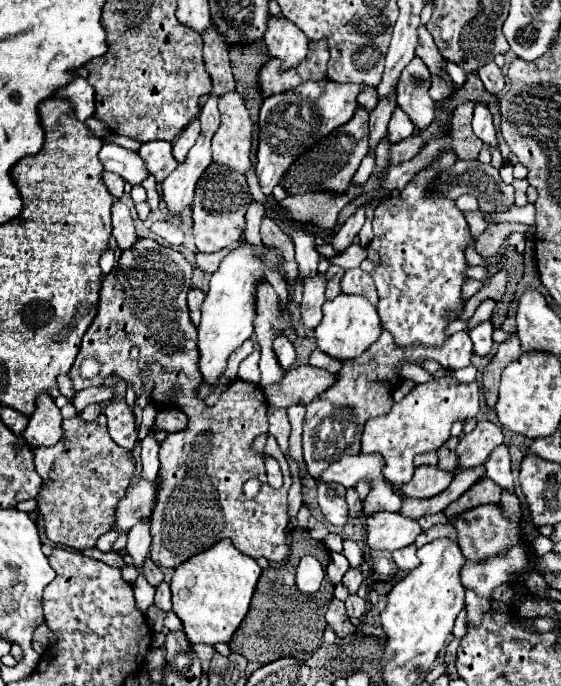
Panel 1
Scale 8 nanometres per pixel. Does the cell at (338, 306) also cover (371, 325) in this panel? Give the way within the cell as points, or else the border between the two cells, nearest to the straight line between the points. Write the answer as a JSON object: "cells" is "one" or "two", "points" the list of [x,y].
{"cells":"one","points":[[356,305]]}

